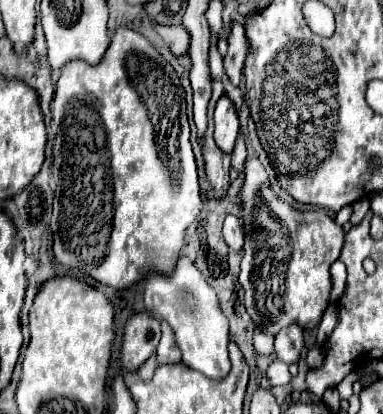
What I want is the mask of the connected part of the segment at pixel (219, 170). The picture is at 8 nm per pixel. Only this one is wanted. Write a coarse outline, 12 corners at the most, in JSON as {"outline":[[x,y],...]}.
{"outline":[[212,81],[207,109],[208,128],[203,142],[205,174],[217,200],[229,190],[231,154],[217,148],[213,140],[213,113],[225,90]]}

